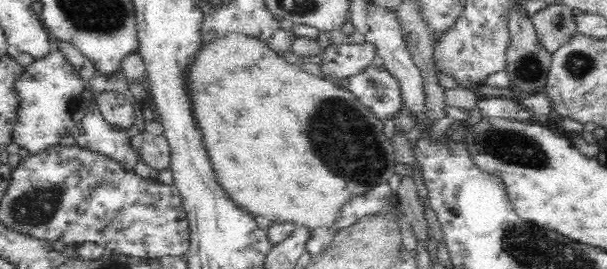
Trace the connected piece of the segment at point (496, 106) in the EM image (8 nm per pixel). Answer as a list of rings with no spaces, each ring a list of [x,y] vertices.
[[[486,94],[477,96],[476,107],[483,117],[504,117],[518,121],[531,121],[533,114],[517,101],[507,98],[492,97]]]

